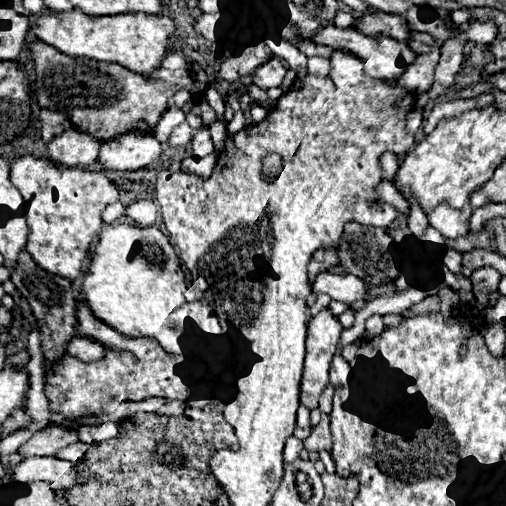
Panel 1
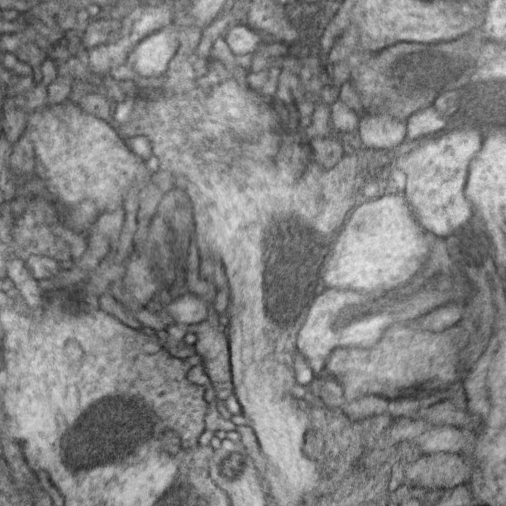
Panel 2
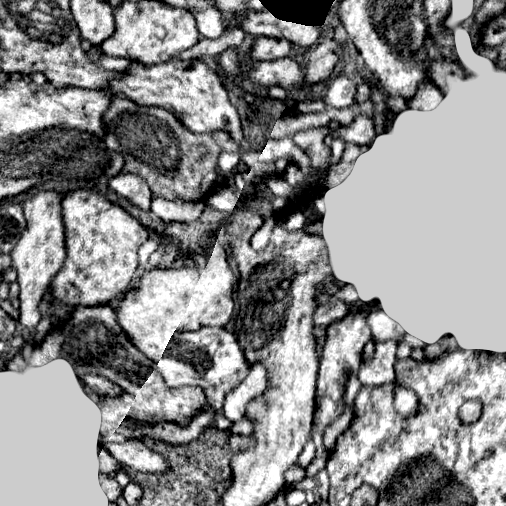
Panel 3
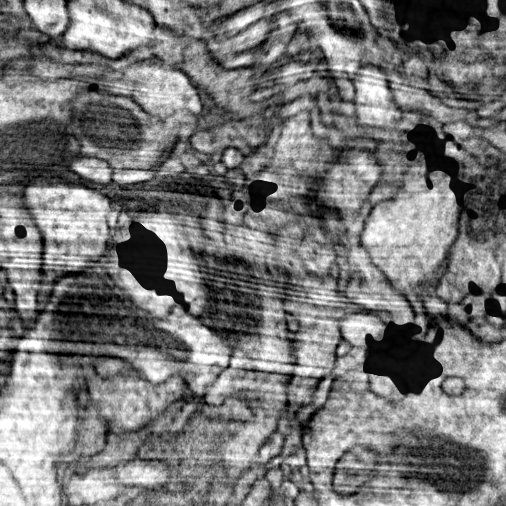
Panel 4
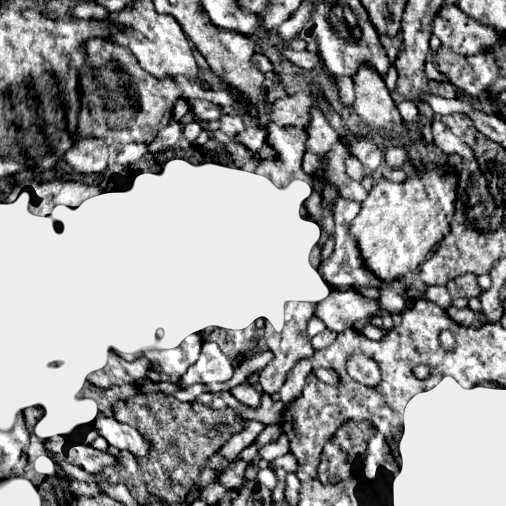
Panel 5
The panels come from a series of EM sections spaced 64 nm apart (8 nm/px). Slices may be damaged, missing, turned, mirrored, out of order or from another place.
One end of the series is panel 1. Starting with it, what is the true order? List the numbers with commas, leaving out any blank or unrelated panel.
1, 2, 3, 4, 5

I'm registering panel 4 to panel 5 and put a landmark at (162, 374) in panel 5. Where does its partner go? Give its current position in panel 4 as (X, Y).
(195, 388)

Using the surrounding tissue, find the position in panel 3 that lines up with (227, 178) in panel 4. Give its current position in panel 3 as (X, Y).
(288, 198)

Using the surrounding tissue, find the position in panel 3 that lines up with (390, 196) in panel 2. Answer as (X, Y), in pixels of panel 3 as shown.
(155, 269)

